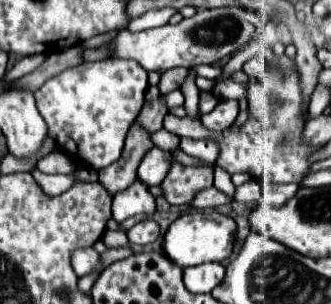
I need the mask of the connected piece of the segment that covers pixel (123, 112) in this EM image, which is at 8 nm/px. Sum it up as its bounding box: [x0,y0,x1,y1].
[37,59,149,169]

